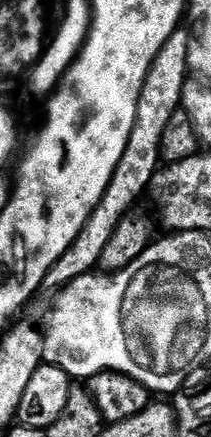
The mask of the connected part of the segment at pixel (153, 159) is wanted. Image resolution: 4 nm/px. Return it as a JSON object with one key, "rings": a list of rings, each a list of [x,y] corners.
{"rings":[[[178,29],[167,37],[167,45],[159,49],[151,69],[147,73],[147,81],[143,83],[143,93],[139,97],[139,105],[135,113],[135,125],[131,129],[131,137],[127,141],[127,149],[123,149],[123,157],[119,157],[119,165],[115,165],[115,173],[99,201],[99,205],[91,213],[87,225],[75,237],[75,241],[55,261],[55,265],[47,273],[44,290],[46,292],[64,289],[73,283],[81,275],[88,275],[100,264],[103,251],[107,249],[107,243],[111,241],[111,235],[123,221],[125,215],[134,210],[137,198],[148,189],[154,186],[159,175],[159,168],[162,166],[161,142],[163,141],[163,129],[175,117],[177,111],[182,110],[181,98],[185,92],[185,84],[190,78],[189,70],[189,43],[191,35],[188,30]]]}

